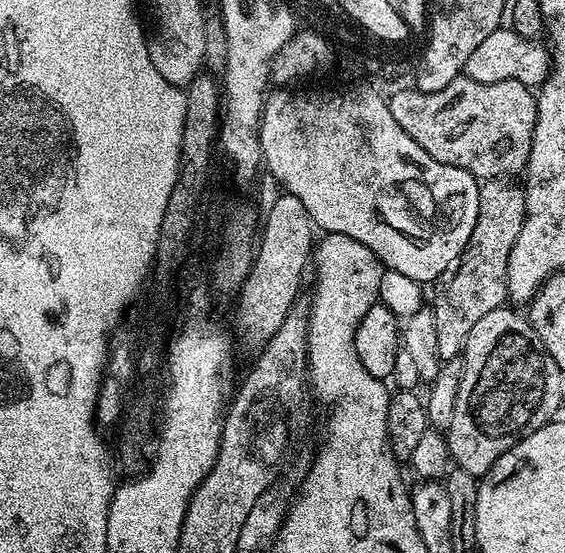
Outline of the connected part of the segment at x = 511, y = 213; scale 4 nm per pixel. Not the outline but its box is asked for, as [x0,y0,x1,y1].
[438,188,526,362]

